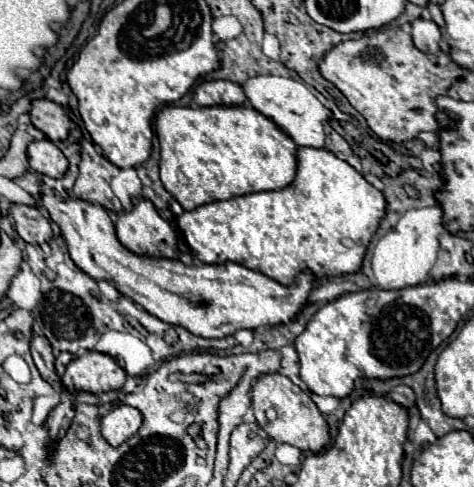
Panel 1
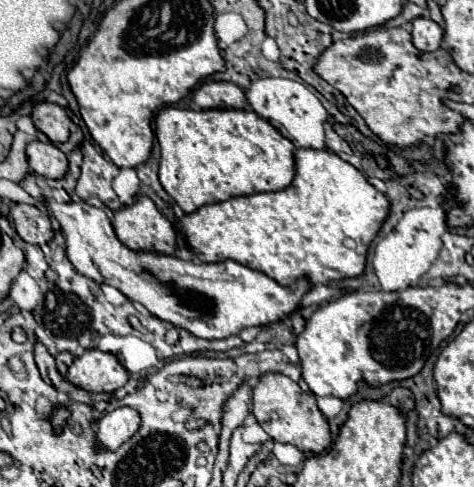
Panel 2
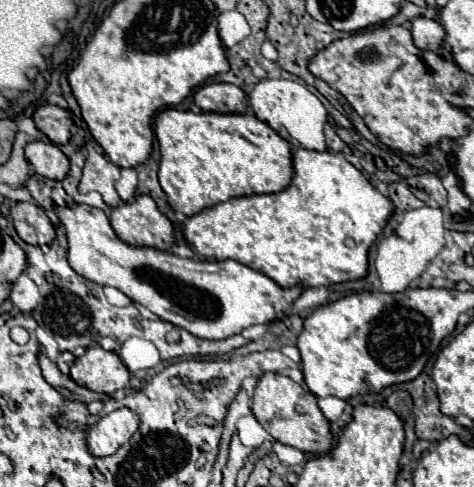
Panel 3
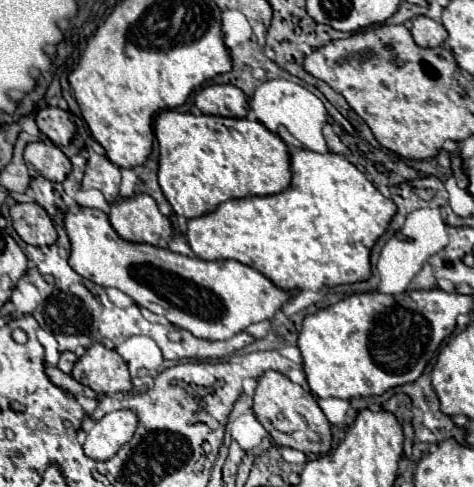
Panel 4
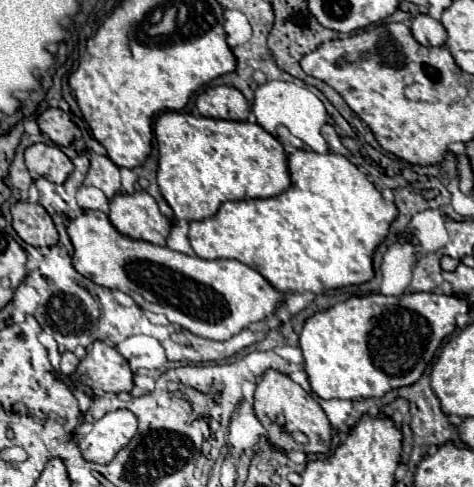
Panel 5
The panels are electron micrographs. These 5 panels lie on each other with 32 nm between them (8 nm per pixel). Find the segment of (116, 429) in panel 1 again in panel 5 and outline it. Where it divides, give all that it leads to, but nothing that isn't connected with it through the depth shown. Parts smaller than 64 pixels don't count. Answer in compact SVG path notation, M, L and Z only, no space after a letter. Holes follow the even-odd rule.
M114 410L92 424L92 430L76 438L76 446L84 460L110 464L114 456L134 438L138 420L130 410Z

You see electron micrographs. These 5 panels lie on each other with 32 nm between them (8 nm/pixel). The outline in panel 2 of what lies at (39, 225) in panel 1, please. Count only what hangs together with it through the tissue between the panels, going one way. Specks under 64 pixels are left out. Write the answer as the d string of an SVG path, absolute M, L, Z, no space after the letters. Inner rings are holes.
M12 204L10 216L14 220L14 228L18 236L28 244L42 246L54 238L50 218L42 208L30 204Z

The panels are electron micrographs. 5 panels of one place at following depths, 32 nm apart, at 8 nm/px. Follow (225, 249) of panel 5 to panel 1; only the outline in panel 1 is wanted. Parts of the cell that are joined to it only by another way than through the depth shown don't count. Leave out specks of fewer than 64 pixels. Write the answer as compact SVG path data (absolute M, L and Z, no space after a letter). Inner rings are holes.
M298 148L296 152L298 156L298 172L296 172L296 178L294 178L294 184L282 188L282 190L276 190L276 192L254 192L254 194L246 194L246 196L236 196L236 198L230 198L230 200L224 200L224 202L212 202L212 204L204 204L192 212L184 212L182 216L178 216L178 228L182 230L192 254L200 260L200 262L206 262L206 264L222 264L222 262L238 262L250 270L256 270L256 272L262 272L266 274L268 278L284 284L284 286L290 286L294 282L294 278L302 272L302 270L310 270L314 280L320 282L320 280L326 280L330 276L344 276L344 274L356 274L360 272L362 268L362 260L364 260L364 254L366 254L366 248L372 240L372 236L376 234L378 226L380 226L380 220L384 218L386 214L386 198L384 194L380 194L380 190L376 190L372 184L368 184L364 180L364 176L354 170L348 162L340 160L336 154L328 152L328 150L318 150L318 148Z

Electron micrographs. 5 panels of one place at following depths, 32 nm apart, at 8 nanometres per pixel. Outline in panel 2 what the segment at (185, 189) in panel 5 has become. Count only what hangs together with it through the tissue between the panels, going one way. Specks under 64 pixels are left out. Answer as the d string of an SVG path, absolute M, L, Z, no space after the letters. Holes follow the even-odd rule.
M166 106L156 116L156 138L160 142L160 184L182 212L192 214L202 206L256 192L276 192L290 186L294 178L294 144L268 120L252 110L182 110Z

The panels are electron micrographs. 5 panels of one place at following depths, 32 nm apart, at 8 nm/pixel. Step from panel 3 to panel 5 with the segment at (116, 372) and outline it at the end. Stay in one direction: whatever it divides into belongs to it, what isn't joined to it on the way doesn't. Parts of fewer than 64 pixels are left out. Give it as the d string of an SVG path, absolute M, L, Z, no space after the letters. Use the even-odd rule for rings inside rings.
M96 340L88 354L80 360L76 374L78 380L86 382L94 392L130 392L134 388L132 370L126 358L102 340Z

